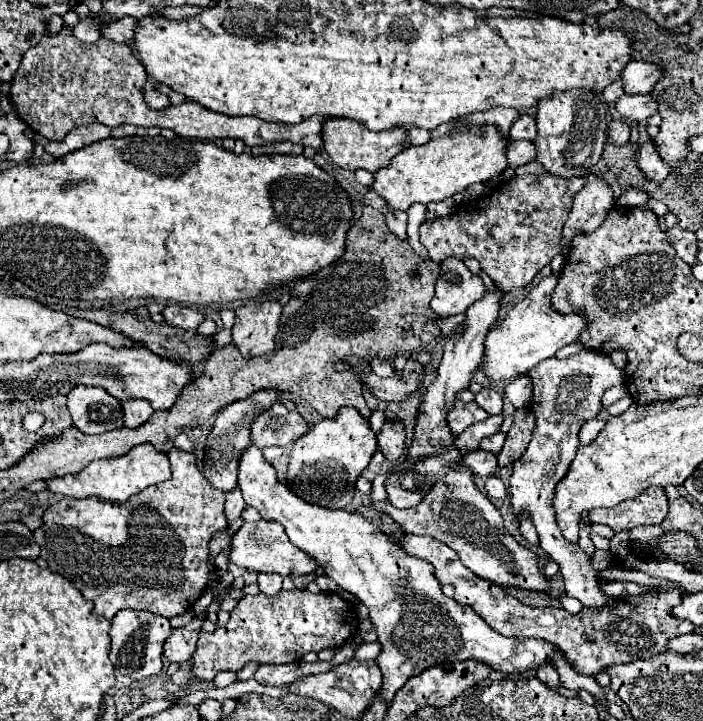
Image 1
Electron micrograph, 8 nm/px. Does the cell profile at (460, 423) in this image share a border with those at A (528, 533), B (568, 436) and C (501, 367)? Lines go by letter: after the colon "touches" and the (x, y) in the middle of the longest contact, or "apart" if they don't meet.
A: apart
B: apart
C: apart

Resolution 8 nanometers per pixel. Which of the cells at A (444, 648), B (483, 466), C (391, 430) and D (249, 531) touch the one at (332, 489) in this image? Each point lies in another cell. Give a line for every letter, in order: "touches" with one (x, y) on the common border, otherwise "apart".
A: touches (311, 502)
B: apart
C: touches (377, 441)
D: apart

